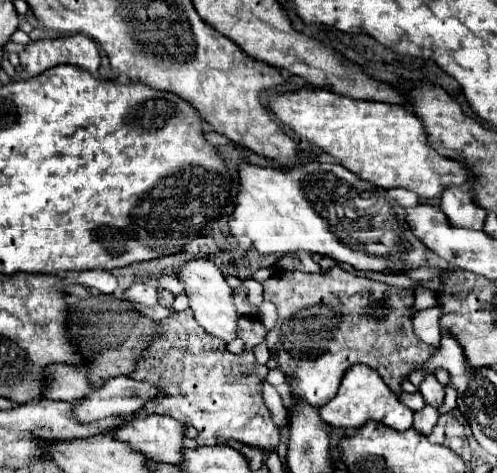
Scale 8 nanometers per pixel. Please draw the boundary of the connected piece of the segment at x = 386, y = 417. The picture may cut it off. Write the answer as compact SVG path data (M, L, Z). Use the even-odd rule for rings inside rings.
M355 364L345 372L337 396L329 404L321 406L321 418L327 424L343 430L359 430L369 420L383 422L395 430L409 430L413 426L413 412L405 404L401 404L397 394L393 394L389 386L385 386L383 378L365 364Z

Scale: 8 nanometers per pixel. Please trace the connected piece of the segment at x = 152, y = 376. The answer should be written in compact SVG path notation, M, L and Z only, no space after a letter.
M191 310L173 312L169 318L161 320L159 324L163 328L159 338L141 356L141 360L137 362L137 370L131 374L131 378L135 378L135 380L147 380L151 384L157 382L161 386L161 394L153 402L147 402L145 410L149 414L167 414L167 416L173 416L181 424L195 426L199 430L197 442L201 446L217 446L221 440L235 440L239 444L255 446L265 452L275 450L281 440L279 426L273 422L269 408L265 406L261 394L257 392L257 384L259 384L259 380L263 380L267 376L269 368L257 364L257 360L253 356L253 346L265 340L265 334L267 334L265 326L257 318L241 316L239 334L245 340L245 352L241 356L235 356L227 350L225 342L221 342L219 338L201 330L201 326L195 322Z

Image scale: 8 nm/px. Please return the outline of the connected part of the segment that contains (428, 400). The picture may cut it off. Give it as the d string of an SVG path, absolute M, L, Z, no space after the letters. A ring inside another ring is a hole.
M429 374L429 376L425 378L425 382L421 382L419 392L423 394L425 404L429 404L429 406L433 406L433 408L441 408L441 406L443 406L445 388L437 382L437 378L435 378L433 374Z

